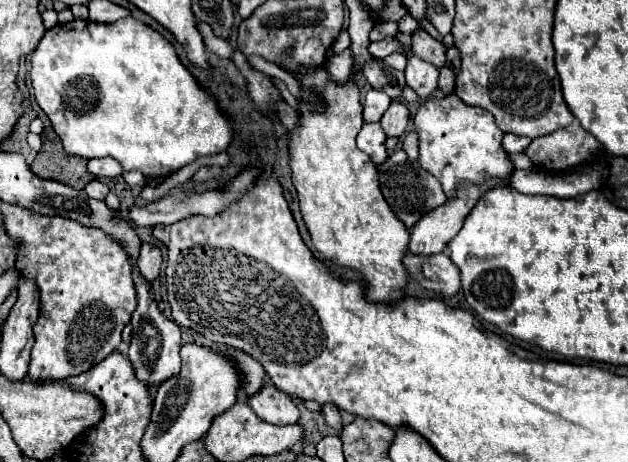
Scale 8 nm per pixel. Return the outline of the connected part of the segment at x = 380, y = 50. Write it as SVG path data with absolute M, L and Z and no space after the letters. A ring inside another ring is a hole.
M387 38L387 40L371 44L371 54L375 58L385 58L397 50L403 50L403 46L401 46L401 42L397 42L397 38Z

